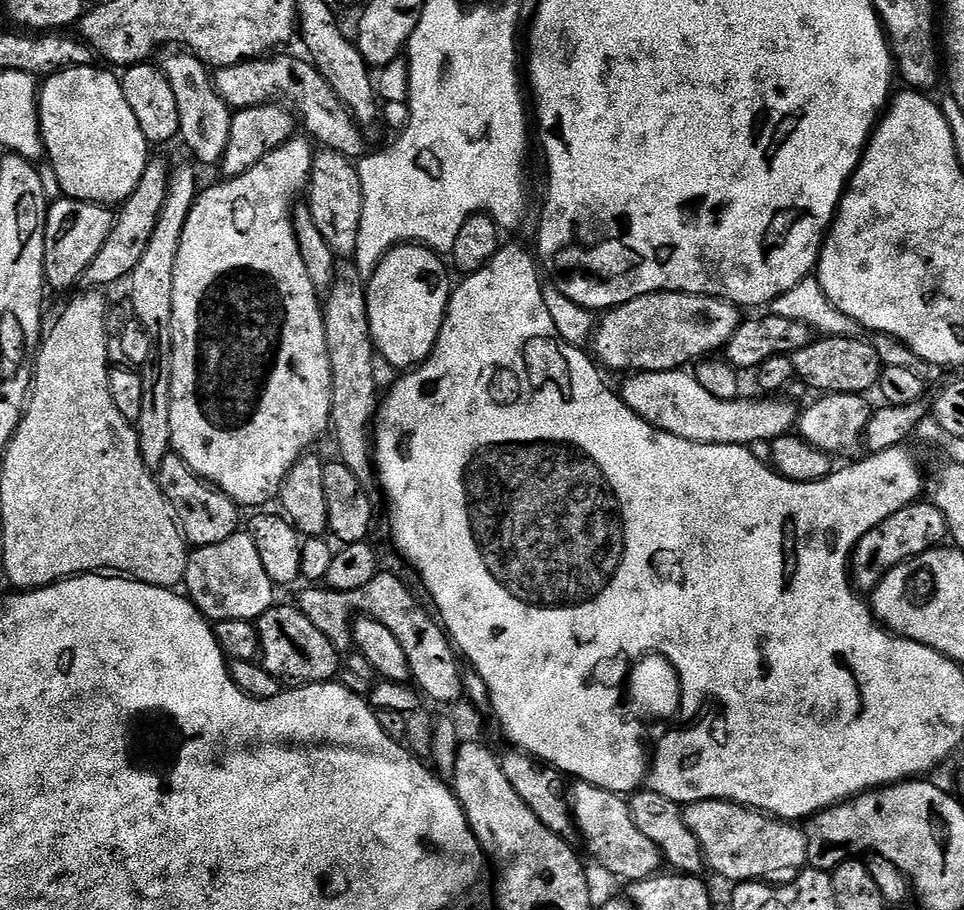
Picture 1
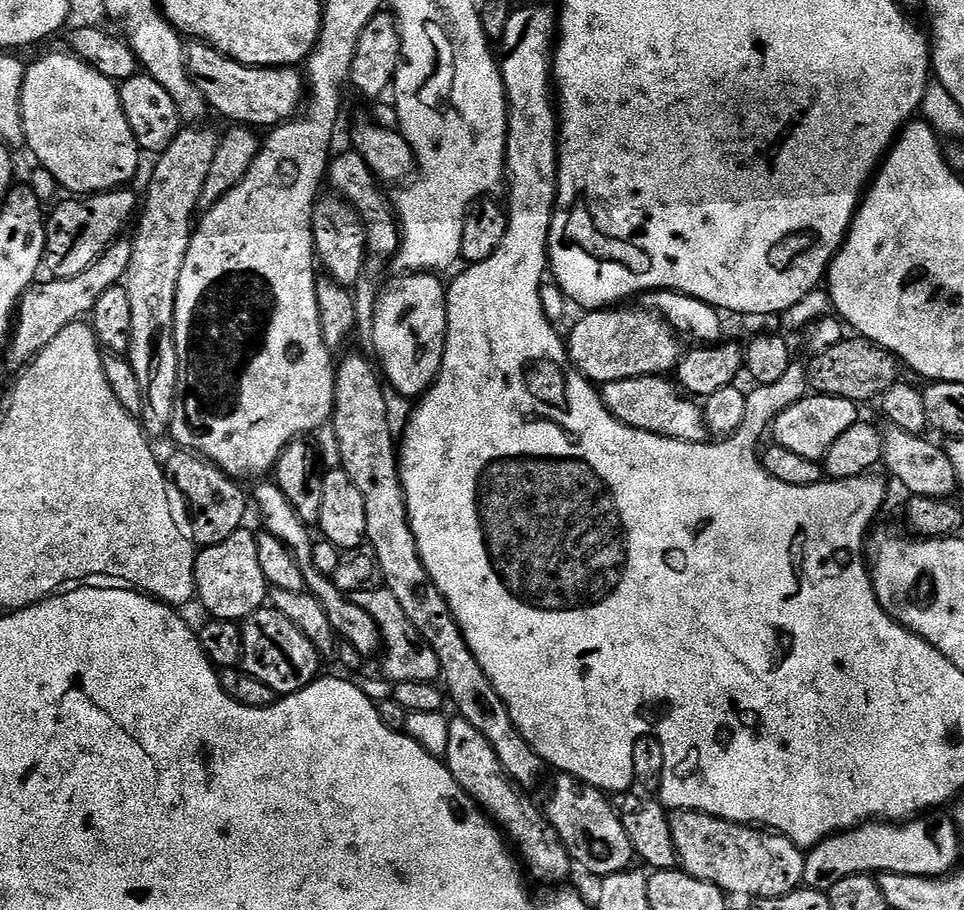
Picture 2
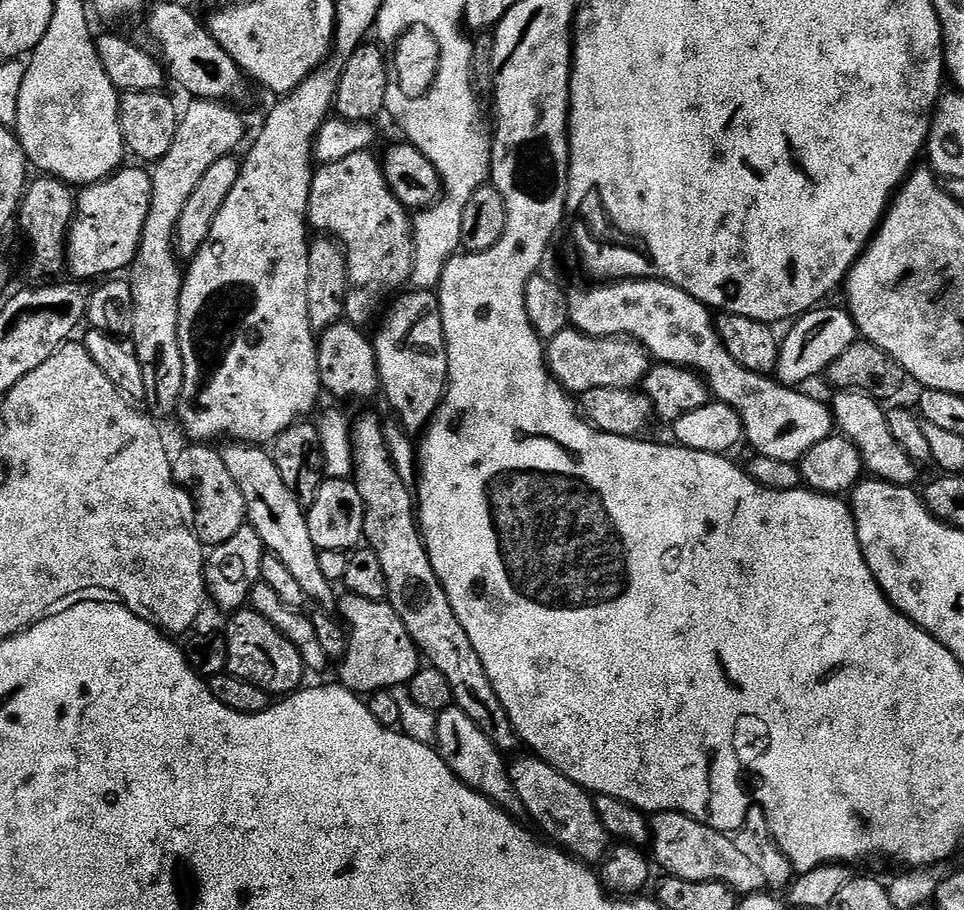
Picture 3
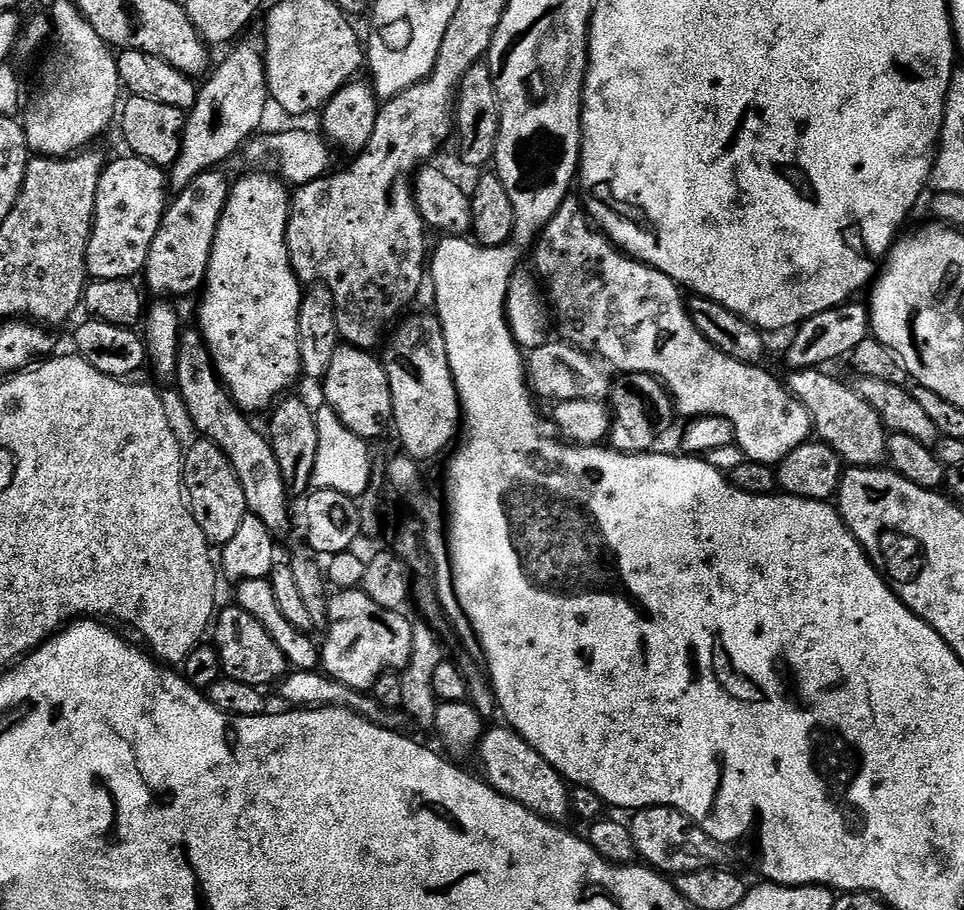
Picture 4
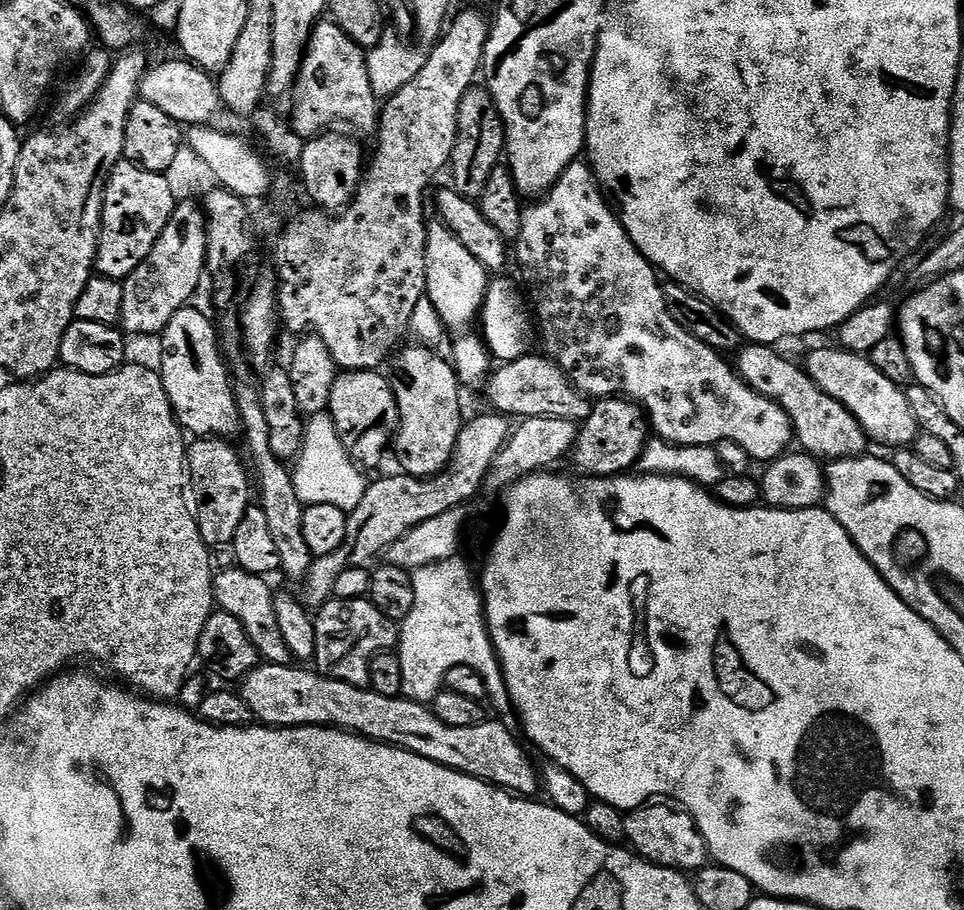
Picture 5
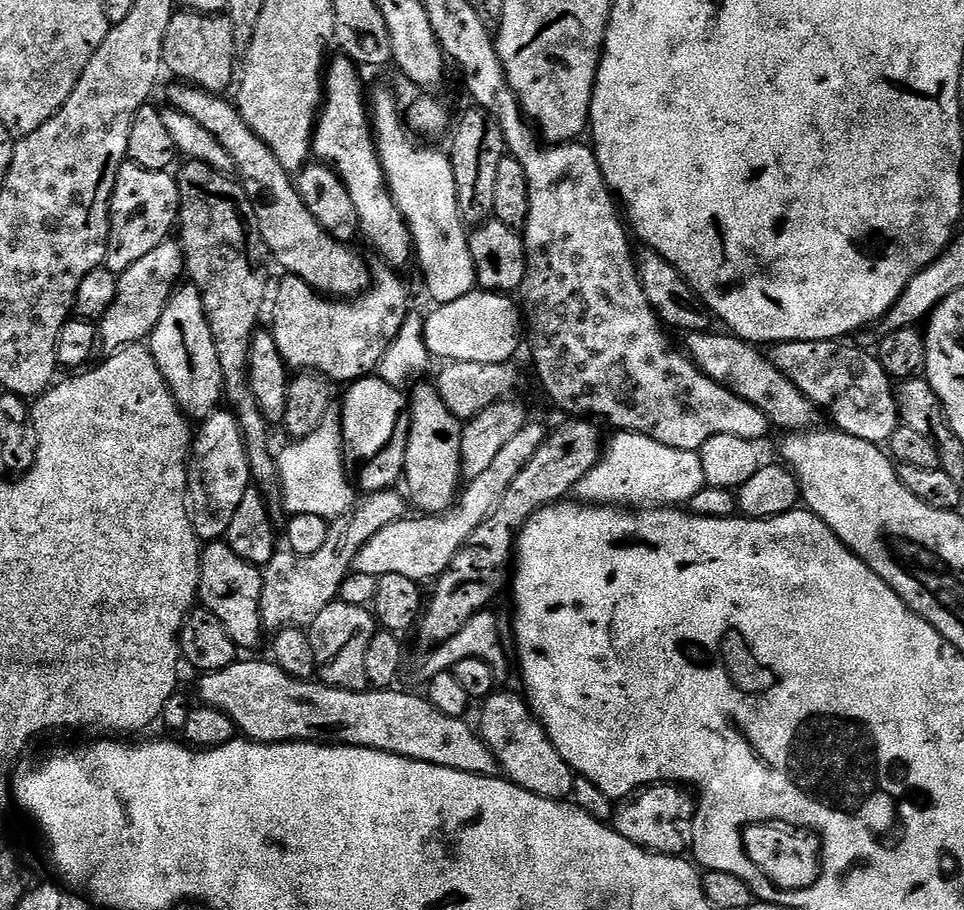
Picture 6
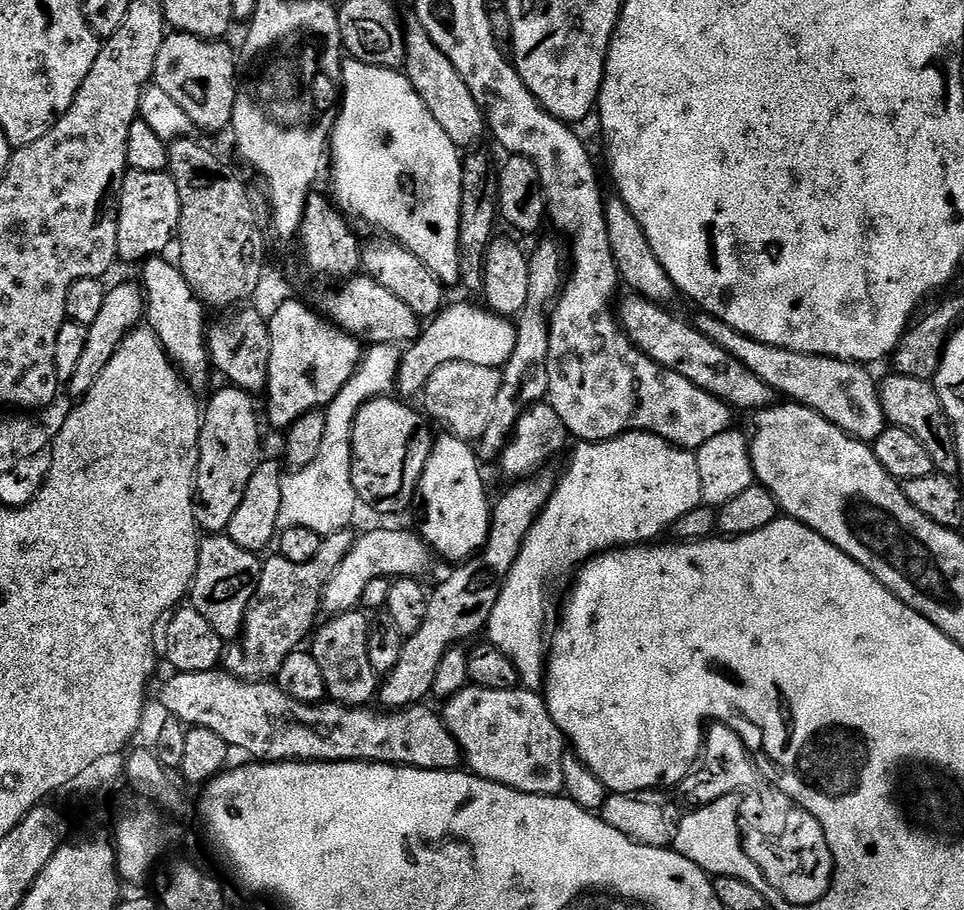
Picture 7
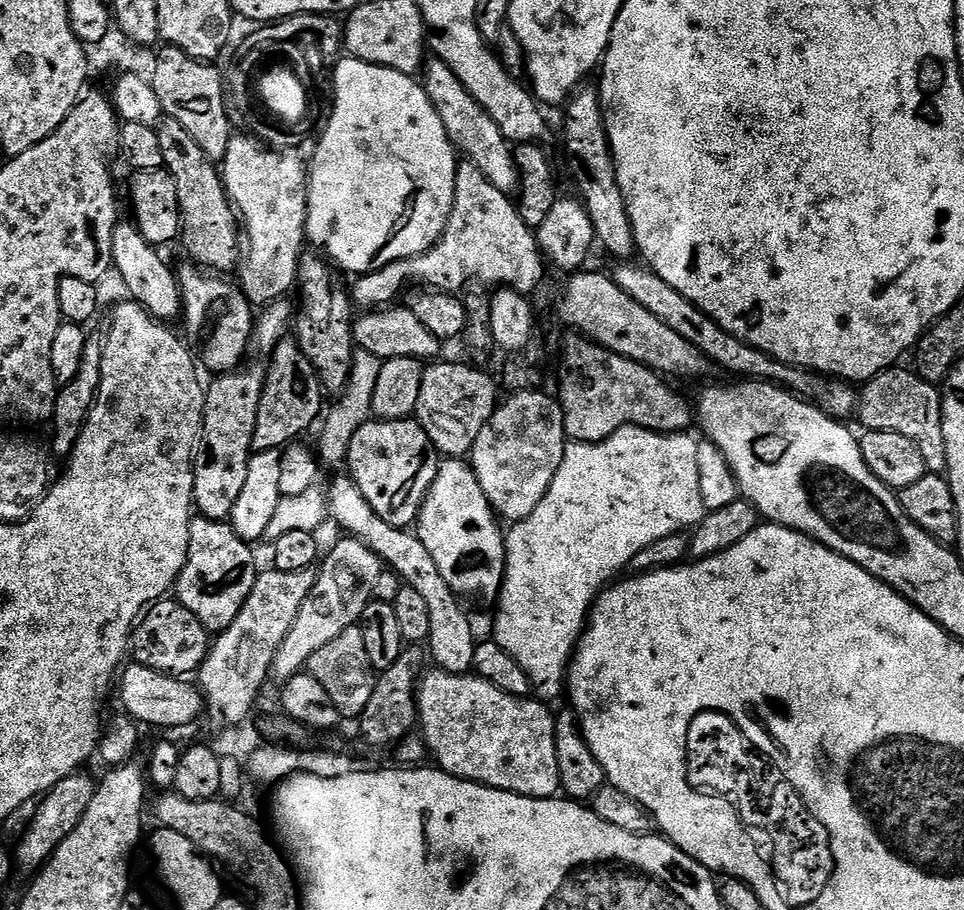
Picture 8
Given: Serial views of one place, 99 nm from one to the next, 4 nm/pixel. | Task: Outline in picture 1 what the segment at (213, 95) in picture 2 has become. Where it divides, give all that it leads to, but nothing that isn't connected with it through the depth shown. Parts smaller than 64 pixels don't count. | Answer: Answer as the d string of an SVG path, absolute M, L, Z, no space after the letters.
M276 56L273 60L268 59L244 60L241 64L221 68L215 73L216 89L228 107L239 110L259 104L287 102L298 113L302 128L309 132L307 135L317 145L320 143L325 149L335 150L349 158L363 157L366 152L365 133L342 102L342 98L338 98L338 94L330 90L330 82L322 78L316 67L304 58L295 60L292 56Z

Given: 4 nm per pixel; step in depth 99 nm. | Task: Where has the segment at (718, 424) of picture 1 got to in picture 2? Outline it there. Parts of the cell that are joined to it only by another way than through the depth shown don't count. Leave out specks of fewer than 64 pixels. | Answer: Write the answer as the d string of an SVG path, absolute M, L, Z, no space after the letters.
M664 376L622 378L618 382L603 385L599 393L606 410L626 426L691 444L709 439L703 407L695 399L685 396L671 379Z

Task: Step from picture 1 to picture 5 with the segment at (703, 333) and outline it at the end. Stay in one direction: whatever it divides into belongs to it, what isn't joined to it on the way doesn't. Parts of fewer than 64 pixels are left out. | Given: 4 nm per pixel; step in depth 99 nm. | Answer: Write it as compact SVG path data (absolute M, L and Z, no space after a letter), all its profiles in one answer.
M529 354L508 363L501 363L500 369L493 371L486 381L488 388L488 400L495 411L509 418L566 418L583 422L590 414L593 401L584 393L579 392L572 381L564 375L564 372L553 360L543 354Z

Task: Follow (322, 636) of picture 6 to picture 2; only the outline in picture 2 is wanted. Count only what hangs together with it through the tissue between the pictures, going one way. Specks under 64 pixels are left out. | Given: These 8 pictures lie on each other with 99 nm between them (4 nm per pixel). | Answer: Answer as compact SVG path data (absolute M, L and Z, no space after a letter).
M381 586L369 592L354 592L351 593L350 599L358 606L362 606L362 610L366 610L366 614L370 614L370 618L380 631L386 679L392 680L393 685L411 680L414 682L440 680L437 655L434 654L434 650L430 650L430 646L424 641L422 634L418 634L418 630L414 630L410 618L406 618L406 613L402 611L402 605L398 602L398 598L394 598L394 594L390 594L388 588Z

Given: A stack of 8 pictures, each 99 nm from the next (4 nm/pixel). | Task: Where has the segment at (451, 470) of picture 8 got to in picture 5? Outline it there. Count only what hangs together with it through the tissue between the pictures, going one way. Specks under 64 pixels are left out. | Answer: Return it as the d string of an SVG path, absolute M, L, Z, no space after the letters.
M428 346L401 347L391 357L392 389L398 402L400 427L394 441L394 456L405 476L436 476L448 466L466 416L460 413L462 385L455 367Z

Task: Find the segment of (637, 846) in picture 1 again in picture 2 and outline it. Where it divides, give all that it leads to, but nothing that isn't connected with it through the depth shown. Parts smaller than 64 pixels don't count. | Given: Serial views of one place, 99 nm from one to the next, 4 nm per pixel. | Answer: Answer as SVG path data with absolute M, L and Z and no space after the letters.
M563 774L555 777L556 785L548 796L546 815L554 826L558 838L566 846L568 856L595 878L626 871L634 860L632 843L616 813L613 801L599 788Z

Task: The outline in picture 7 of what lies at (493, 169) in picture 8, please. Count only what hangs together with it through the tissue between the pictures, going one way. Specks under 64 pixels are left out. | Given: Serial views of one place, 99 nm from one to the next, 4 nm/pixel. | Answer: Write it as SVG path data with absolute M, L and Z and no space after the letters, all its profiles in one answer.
M405 19L403 26L406 46L403 71L409 82L414 90L418 90L422 102L426 102L426 110L434 114L438 126L442 126L442 130L450 134L450 142L454 142L461 150L475 149L479 145L476 143L486 136L486 121L478 102L474 102L474 94L470 94L470 86L462 82L462 74L454 70L454 62L450 62L450 58L446 58L446 54L442 54L442 50L434 46L434 38L426 34L420 20Z

